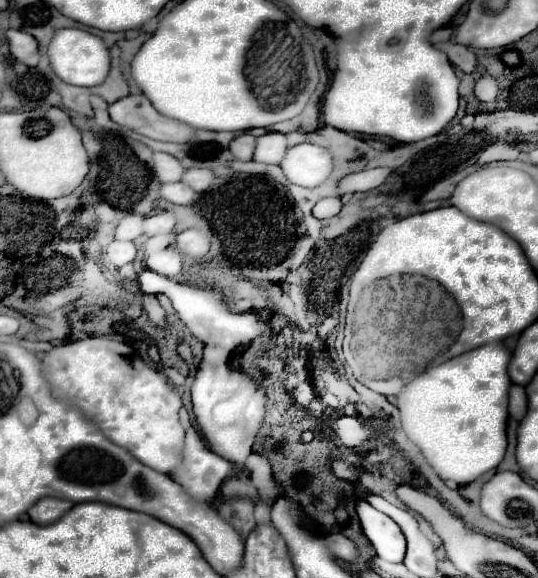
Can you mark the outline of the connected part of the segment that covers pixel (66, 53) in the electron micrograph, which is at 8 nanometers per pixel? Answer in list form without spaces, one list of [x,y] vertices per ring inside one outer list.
[[[59,29],[59,33],[55,33],[55,37],[51,39],[49,61],[51,61],[53,71],[65,83],[79,85],[79,87],[101,85],[111,71],[111,53],[107,49],[105,41],[83,29]]]

